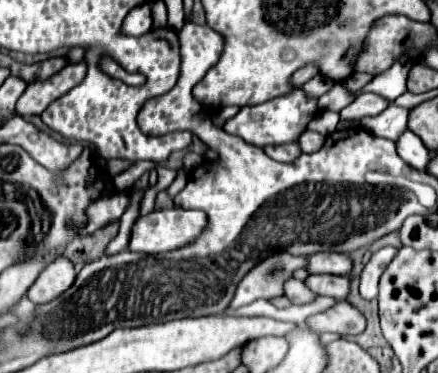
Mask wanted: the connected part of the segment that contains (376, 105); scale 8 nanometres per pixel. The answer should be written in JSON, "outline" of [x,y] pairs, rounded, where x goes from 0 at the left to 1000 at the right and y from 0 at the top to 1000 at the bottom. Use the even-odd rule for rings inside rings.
{"outline":[[[824,247],[801,279],[776,298],[776,322],[822,322],[829,311],[861,311],[870,306],[893,273],[861,252]]]}

